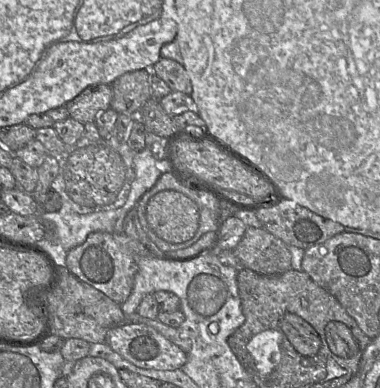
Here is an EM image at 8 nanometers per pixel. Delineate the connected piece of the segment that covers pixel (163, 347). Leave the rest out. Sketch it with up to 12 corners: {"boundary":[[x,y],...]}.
{"boundary":[[125,322],[105,342],[132,364],[181,369],[187,354],[145,324]]}

